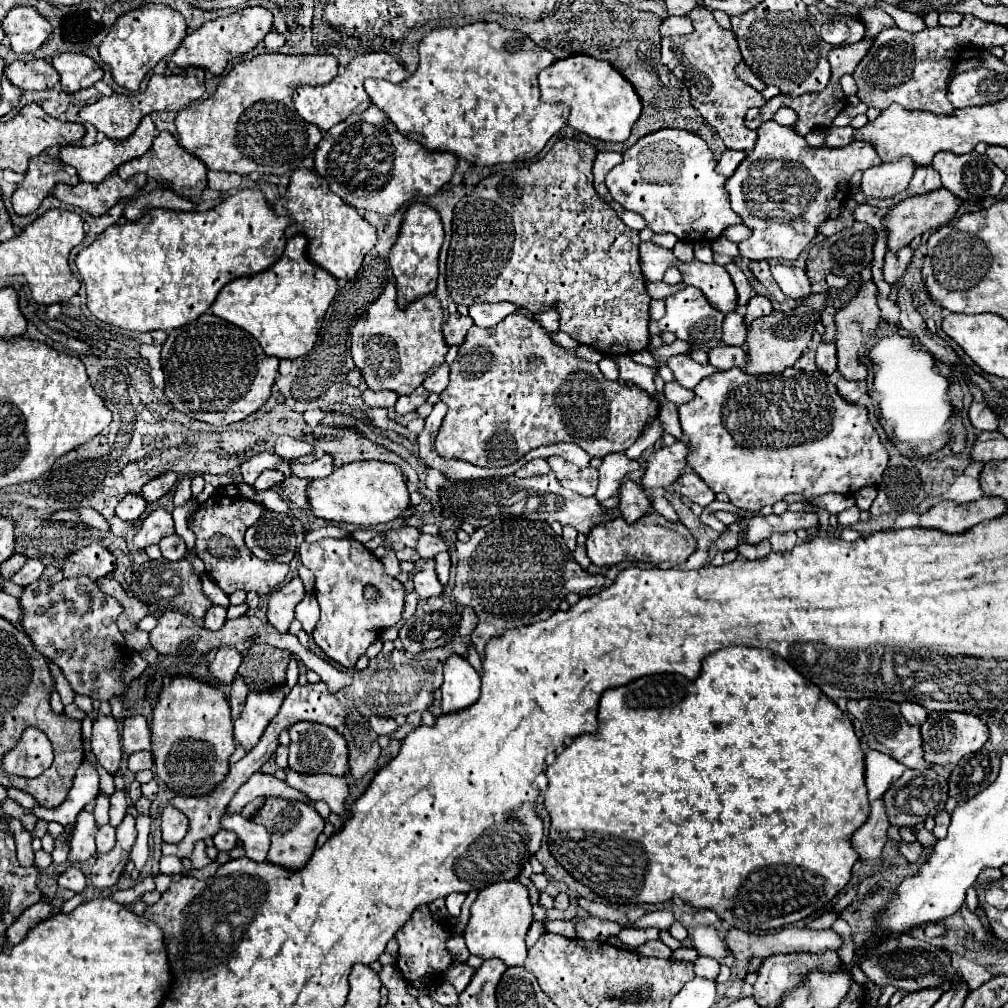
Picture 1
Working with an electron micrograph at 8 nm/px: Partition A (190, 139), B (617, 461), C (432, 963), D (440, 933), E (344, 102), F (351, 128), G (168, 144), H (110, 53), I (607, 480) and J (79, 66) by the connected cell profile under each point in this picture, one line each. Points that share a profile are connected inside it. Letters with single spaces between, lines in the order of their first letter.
A
B I
C D
E
F
G
H
J

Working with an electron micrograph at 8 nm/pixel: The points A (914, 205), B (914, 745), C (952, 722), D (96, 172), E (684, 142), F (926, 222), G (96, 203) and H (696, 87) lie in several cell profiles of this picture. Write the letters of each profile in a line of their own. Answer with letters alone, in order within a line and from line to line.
A F
B
C
D
E
G
H

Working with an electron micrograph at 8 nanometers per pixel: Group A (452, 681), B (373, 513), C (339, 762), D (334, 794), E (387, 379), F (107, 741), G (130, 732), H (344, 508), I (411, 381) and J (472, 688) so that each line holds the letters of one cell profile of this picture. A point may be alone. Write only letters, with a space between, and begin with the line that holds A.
A J
B H
C
D
E I
F
G

